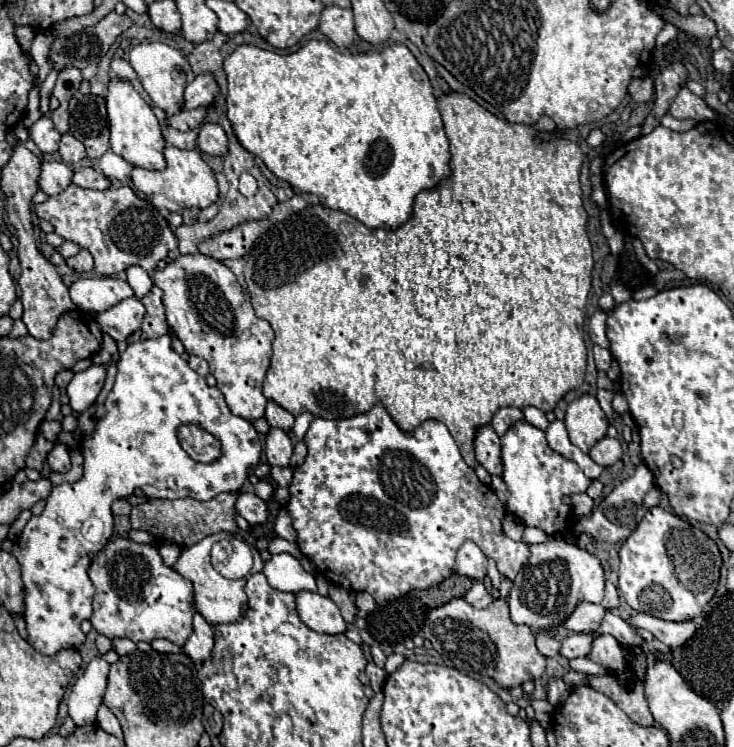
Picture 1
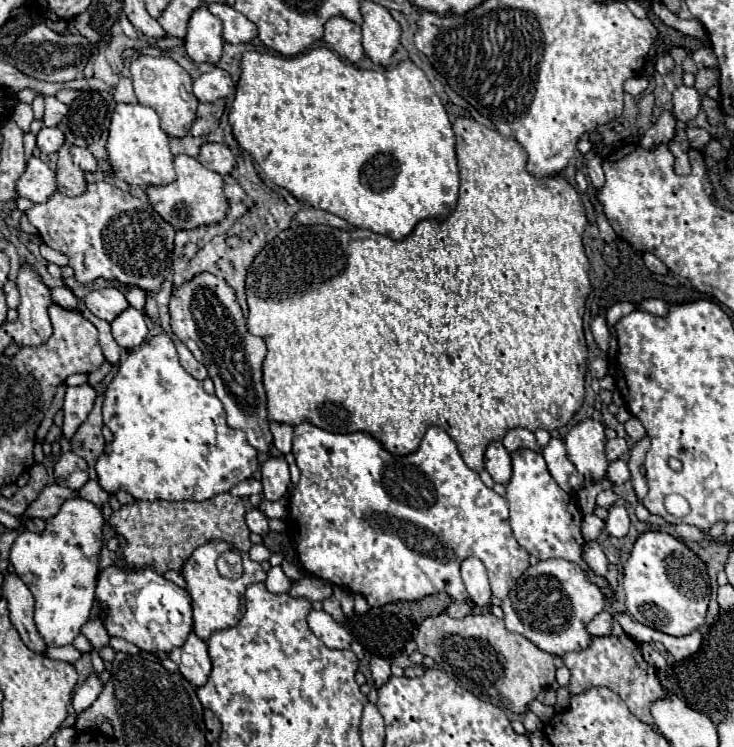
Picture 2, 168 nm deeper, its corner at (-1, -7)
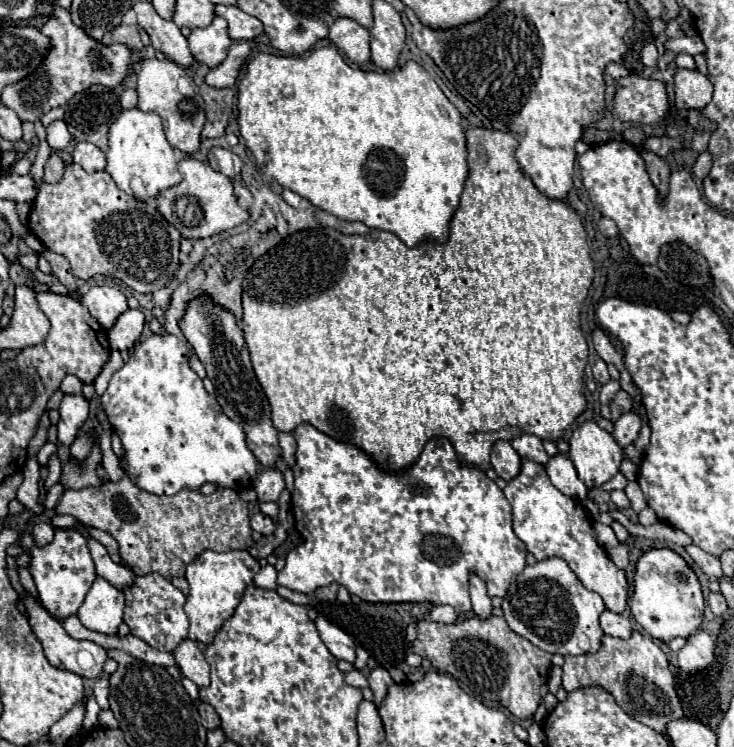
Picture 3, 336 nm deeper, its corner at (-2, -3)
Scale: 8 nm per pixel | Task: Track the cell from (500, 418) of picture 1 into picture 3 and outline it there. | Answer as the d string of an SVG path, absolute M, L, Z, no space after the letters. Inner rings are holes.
M522 434L518 438L512 440L512 448L522 456L522 458L528 458L528 460L536 460L538 464L546 466L548 464L548 454L544 452L544 446L542 446L542 440L538 436L532 436L532 434Z

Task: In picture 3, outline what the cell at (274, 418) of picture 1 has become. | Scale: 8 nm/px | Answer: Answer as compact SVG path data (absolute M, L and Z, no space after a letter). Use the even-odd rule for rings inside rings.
M280 434L280 448L282 448L282 458L284 458L284 462L292 468L294 466L294 462L296 462L296 440L294 440L294 436L292 434Z

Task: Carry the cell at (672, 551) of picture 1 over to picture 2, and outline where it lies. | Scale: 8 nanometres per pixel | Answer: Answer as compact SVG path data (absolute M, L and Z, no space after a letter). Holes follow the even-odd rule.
M657 530L643 532L633 544L623 564L623 590L625 606L637 622L671 636L685 636L703 626L711 598L707 564L685 542Z

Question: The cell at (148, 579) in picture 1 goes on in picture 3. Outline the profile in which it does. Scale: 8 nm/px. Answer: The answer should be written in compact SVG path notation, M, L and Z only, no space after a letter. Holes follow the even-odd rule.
M160 574L138 576L134 586L124 588L126 606L124 606L124 622L130 626L130 632L142 638L146 644L162 650L174 652L176 646L188 638L188 616L184 612L186 596Z

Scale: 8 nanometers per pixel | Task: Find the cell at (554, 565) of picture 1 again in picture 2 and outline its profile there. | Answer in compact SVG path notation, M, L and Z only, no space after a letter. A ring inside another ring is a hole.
M549 558L529 566L529 570L515 582L501 608L505 612L505 626L509 632L527 636L543 652L563 656L589 646L591 636L587 634L585 624L603 610L603 594L579 564L563 558Z

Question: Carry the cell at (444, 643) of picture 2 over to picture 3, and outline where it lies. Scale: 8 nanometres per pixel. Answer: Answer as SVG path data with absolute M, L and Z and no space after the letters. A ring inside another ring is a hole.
M472 616L456 624L420 620L416 626L418 638L412 642L412 652L430 660L436 670L458 680L468 696L484 704L502 704L520 720L534 716L540 704L540 690L552 668L552 654L514 634L502 616L490 616L484 622Z

